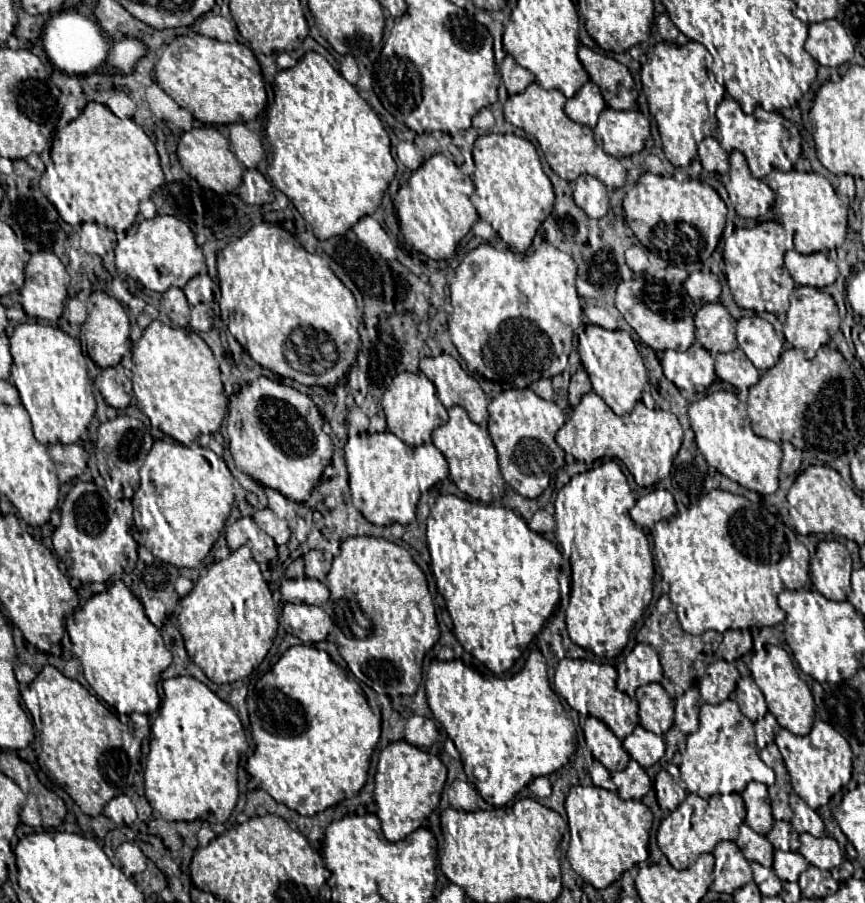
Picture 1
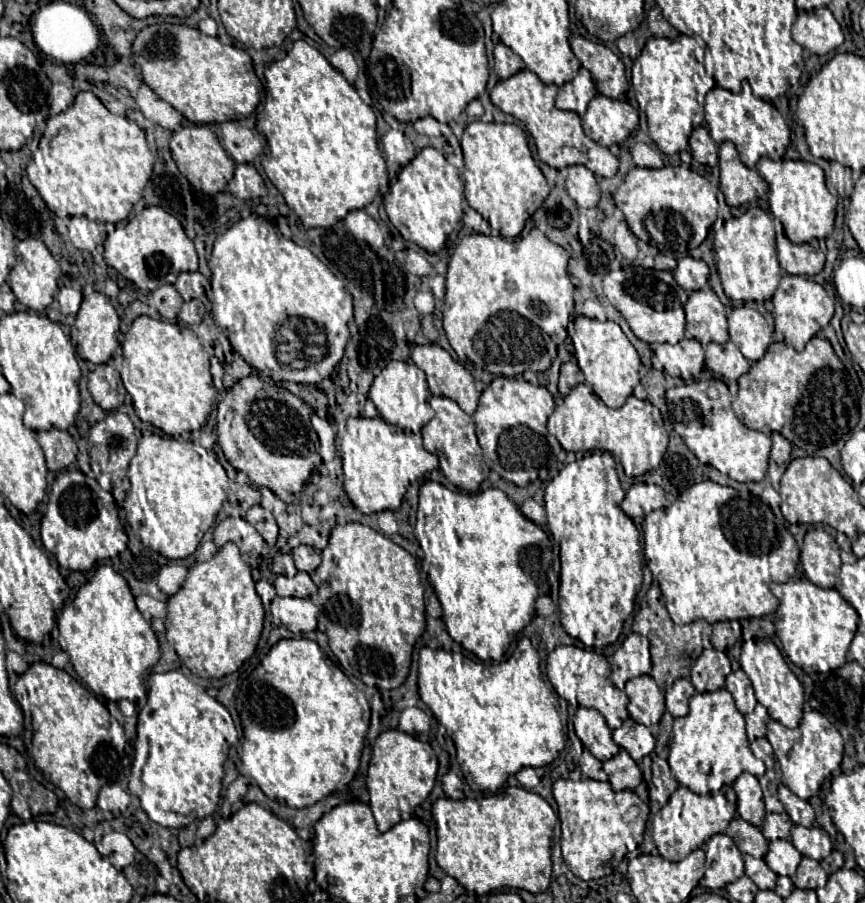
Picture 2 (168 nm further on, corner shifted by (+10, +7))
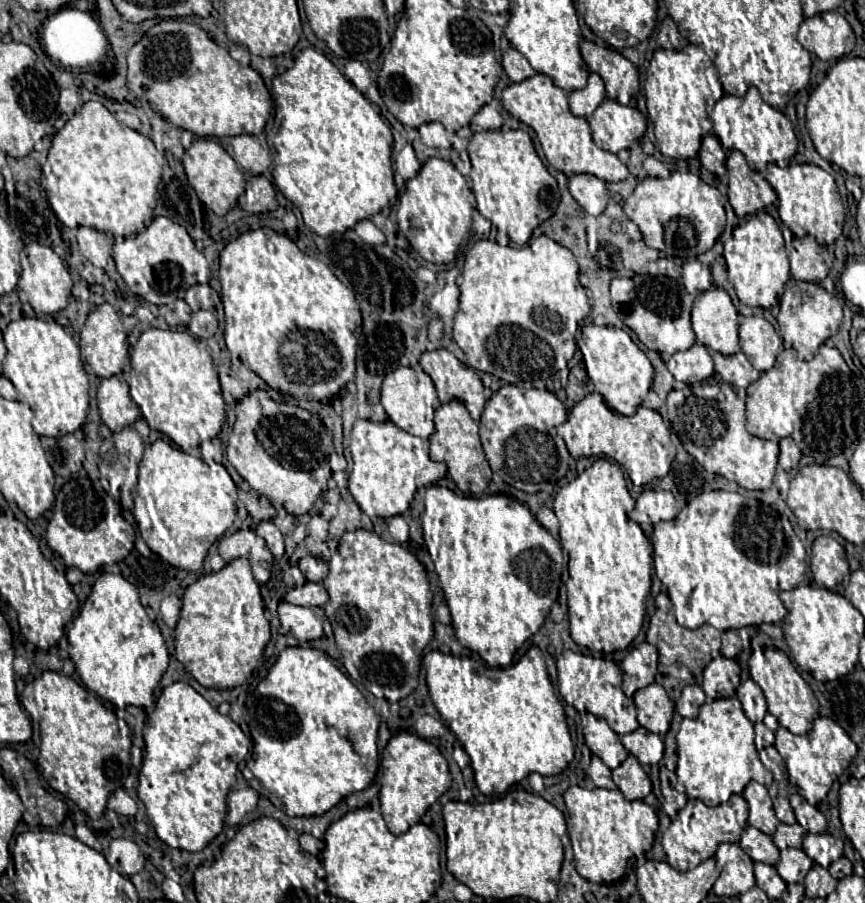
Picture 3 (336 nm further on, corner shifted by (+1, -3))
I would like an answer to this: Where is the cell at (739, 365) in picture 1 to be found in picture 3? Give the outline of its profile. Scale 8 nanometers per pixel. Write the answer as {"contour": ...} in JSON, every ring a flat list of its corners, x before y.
{"contour":[[711,352,711,358,715,362,715,372,731,386,747,388,751,382,755,382,759,378,759,372,749,364,745,354,741,354,741,352,731,354,731,356]]}

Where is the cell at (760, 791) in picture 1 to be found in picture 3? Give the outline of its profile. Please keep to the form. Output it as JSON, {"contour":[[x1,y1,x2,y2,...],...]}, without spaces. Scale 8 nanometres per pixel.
{"contour":[[749,782,743,790,743,798,749,804,747,824,761,830,761,832,765,832,765,834,773,834,779,820,775,816,773,802,771,802,771,796,767,794,767,788,759,782]]}

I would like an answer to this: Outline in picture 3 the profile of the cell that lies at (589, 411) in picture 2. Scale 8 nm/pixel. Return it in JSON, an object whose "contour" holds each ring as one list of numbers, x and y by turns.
{"contour":[[599,392,587,394,571,408,567,422,557,426,557,436,565,440,567,450,573,458,605,456,615,460,629,474,635,486,643,486,655,478,667,476,671,462,675,460,675,450,669,440,669,428,665,426,659,412,639,406,633,416,621,416,605,404]]}

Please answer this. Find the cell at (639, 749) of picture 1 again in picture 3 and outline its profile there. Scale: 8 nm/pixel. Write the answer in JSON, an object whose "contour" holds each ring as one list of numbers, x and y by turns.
{"contour":[[637,728,635,732,625,734,621,742,643,766,657,764,663,758,663,740,645,728]]}

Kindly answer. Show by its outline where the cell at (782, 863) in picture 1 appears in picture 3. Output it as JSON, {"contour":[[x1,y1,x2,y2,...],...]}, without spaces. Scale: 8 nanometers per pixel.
{"contour":[[789,848,789,850,781,850,781,860,775,868,787,884,803,884,811,866,813,860,803,850]]}

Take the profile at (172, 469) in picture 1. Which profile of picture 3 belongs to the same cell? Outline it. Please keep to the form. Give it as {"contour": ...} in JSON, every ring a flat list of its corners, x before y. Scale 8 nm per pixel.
{"contour":[[161,438,145,446,132,513,147,546,171,566,197,572,209,548,233,524,237,500,238,488,221,464,205,464,201,458,185,454]]}

